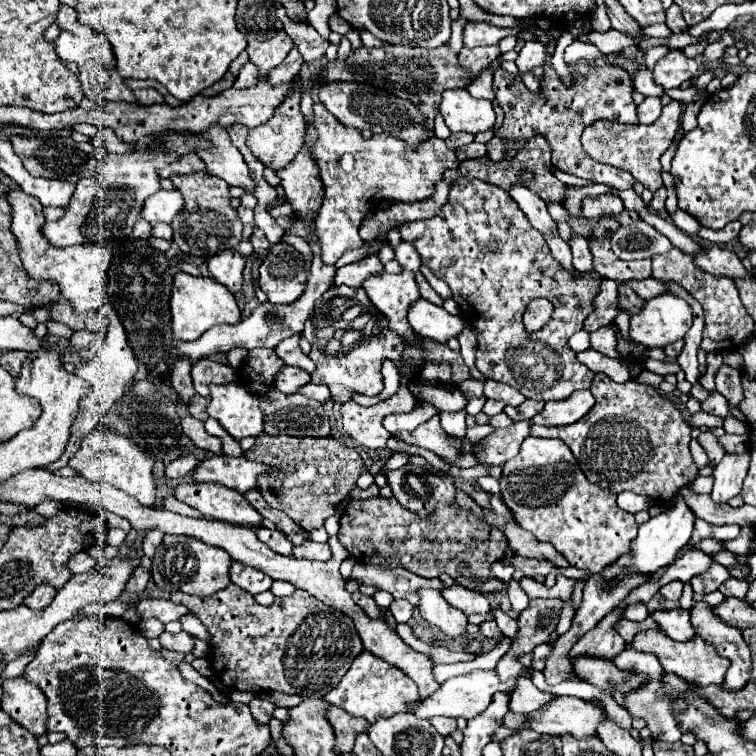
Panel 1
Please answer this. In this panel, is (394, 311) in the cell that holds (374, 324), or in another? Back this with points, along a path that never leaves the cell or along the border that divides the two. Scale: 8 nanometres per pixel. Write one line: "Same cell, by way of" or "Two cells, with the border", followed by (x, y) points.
Two cells, with the border (363, 288), (371, 303), (388, 320), (390, 332), (395, 332), (401, 338), (404, 349), (402, 350), (400, 362), (403, 365)

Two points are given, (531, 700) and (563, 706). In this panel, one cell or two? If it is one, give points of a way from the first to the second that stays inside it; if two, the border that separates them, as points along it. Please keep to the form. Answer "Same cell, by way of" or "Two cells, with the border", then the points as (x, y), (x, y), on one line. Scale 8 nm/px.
Two cells, with the border (509, 712), (516, 713), (518, 716), (529, 716), (531, 713), (541, 710), (543, 705), (549, 704), (549, 701), (552, 701), (554, 696)

